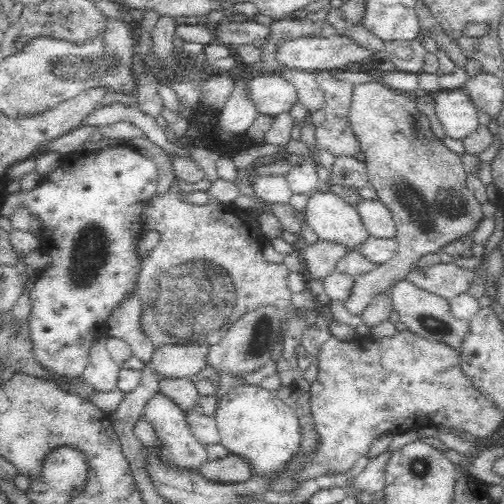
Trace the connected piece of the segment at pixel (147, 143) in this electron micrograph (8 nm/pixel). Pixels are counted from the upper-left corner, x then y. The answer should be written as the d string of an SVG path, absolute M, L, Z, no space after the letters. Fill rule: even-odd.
M146 136L128 139L126 145L153 160L158 167L159 179L152 197L167 195L173 183L171 156Z

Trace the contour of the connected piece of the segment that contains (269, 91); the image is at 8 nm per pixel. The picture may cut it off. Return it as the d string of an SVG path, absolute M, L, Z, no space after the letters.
M278 71L255 74L250 80L250 89L259 114L269 114L274 117L289 113L292 106L299 102L298 89Z

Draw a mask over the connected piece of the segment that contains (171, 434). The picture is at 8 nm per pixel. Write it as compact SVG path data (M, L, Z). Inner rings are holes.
M154 392L146 402L143 411L154 433L164 441L160 455L168 457L172 463L188 469L198 469L207 460L204 446L200 445L190 433L185 422L185 412L179 404L163 392Z

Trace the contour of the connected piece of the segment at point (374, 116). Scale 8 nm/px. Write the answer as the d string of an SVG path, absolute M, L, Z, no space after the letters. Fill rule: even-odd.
M374 80L366 84L358 84L351 97L349 121L360 141L361 151L365 153L368 185L377 190L379 200L388 207L398 228L395 238L397 248L392 258L355 277L354 288L346 304L353 315L360 316L364 306L374 296L399 282L406 281L408 274L418 267L418 262L423 256L438 254L451 242L462 241L462 238L470 236L472 232L478 230L480 222L486 216L482 212L482 204L466 187L467 173L459 155L450 151L443 141L435 137L430 130L428 118L418 111L412 95L394 92Z

